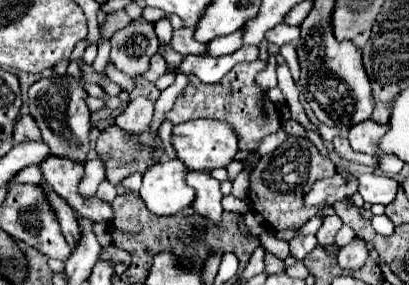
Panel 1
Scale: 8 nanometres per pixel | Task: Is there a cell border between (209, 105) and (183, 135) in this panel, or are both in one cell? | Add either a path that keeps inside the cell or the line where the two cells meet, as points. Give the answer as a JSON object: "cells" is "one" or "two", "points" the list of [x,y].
{"cells":"two","points":[[173,126],[195,119],[223,121],[223,123],[231,124],[231,127],[234,127],[235,135],[237,135],[239,140],[239,150]]}

